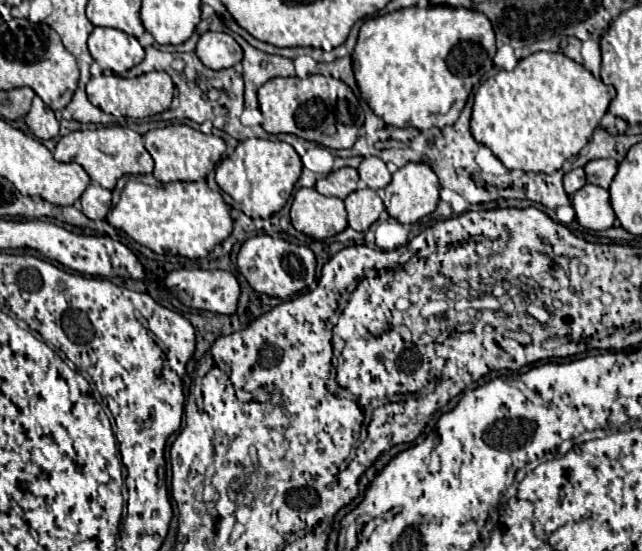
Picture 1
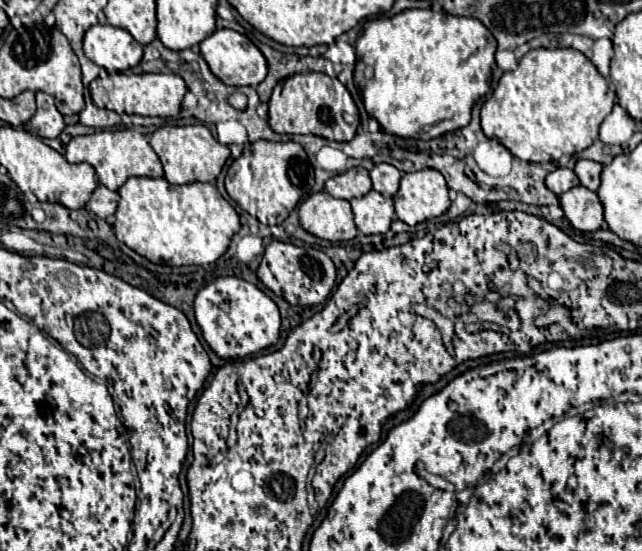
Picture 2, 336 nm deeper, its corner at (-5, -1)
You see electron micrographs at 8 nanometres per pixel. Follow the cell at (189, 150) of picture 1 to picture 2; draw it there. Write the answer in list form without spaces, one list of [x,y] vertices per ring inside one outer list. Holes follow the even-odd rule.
[[[187,125],[187,127],[159,127],[151,135],[151,147],[159,155],[165,179],[173,185],[187,185],[187,183],[215,183],[217,175],[221,173],[223,165],[229,159],[229,147],[217,143],[217,139],[211,135],[211,131],[205,125]]]

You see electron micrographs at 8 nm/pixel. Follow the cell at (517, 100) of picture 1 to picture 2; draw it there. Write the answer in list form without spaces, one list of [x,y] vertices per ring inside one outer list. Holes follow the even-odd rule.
[[[531,49],[515,71],[503,73],[493,95],[481,107],[481,127],[489,139],[503,143],[517,159],[529,163],[561,161],[587,149],[599,133],[599,125],[611,113],[615,93],[593,63],[577,49]]]

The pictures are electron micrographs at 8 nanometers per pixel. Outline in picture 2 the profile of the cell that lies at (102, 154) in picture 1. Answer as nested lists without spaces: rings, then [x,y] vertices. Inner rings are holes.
[[[119,129],[119,131],[95,131],[91,135],[73,137],[67,145],[65,153],[69,163],[89,163],[93,165],[97,179],[111,191],[119,191],[119,187],[129,177],[163,177],[163,167],[149,145],[149,139],[133,129]]]

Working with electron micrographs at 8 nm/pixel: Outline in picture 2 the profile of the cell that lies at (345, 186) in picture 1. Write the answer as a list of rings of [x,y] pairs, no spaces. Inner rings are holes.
[[[353,167],[345,173],[339,173],[325,183],[325,191],[337,199],[347,199],[347,201],[363,197],[365,193],[371,191],[369,171],[365,167]]]

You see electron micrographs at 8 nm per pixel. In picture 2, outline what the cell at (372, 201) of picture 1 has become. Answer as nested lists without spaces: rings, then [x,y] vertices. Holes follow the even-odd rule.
[[[369,191],[363,197],[355,197],[349,201],[355,215],[355,225],[365,235],[387,233],[393,221],[393,199],[383,197],[377,191]]]

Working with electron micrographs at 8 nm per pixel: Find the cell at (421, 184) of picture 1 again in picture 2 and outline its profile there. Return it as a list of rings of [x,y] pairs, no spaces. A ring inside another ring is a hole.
[[[435,169],[405,173],[397,191],[397,201],[393,197],[393,205],[397,217],[407,225],[439,217],[451,205],[447,183]]]

